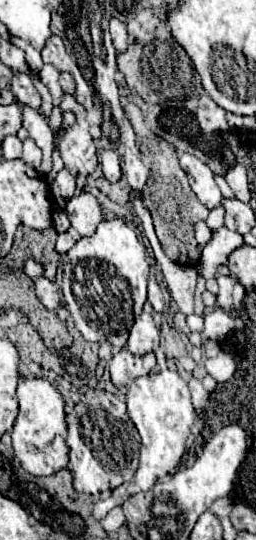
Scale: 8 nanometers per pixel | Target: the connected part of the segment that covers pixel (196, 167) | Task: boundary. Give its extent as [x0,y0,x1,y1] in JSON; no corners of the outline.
[179,153,223,209]

